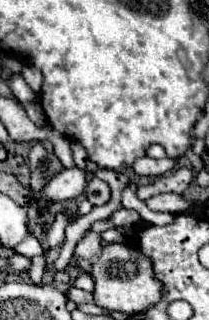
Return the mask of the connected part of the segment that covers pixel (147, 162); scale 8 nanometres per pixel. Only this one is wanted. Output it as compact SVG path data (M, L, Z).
M142 157L134 163L134 171L138 175L146 175L146 177L156 177L156 175L164 175L174 167L174 161L170 157L166 159L152 159L152 157Z

